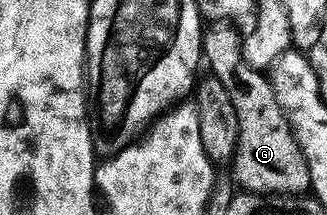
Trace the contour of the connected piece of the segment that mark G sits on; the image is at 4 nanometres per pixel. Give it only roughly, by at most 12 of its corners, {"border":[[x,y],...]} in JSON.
{"border":[[226,21],[202,58],[237,109],[235,179],[301,195],[309,165],[260,68]]}

